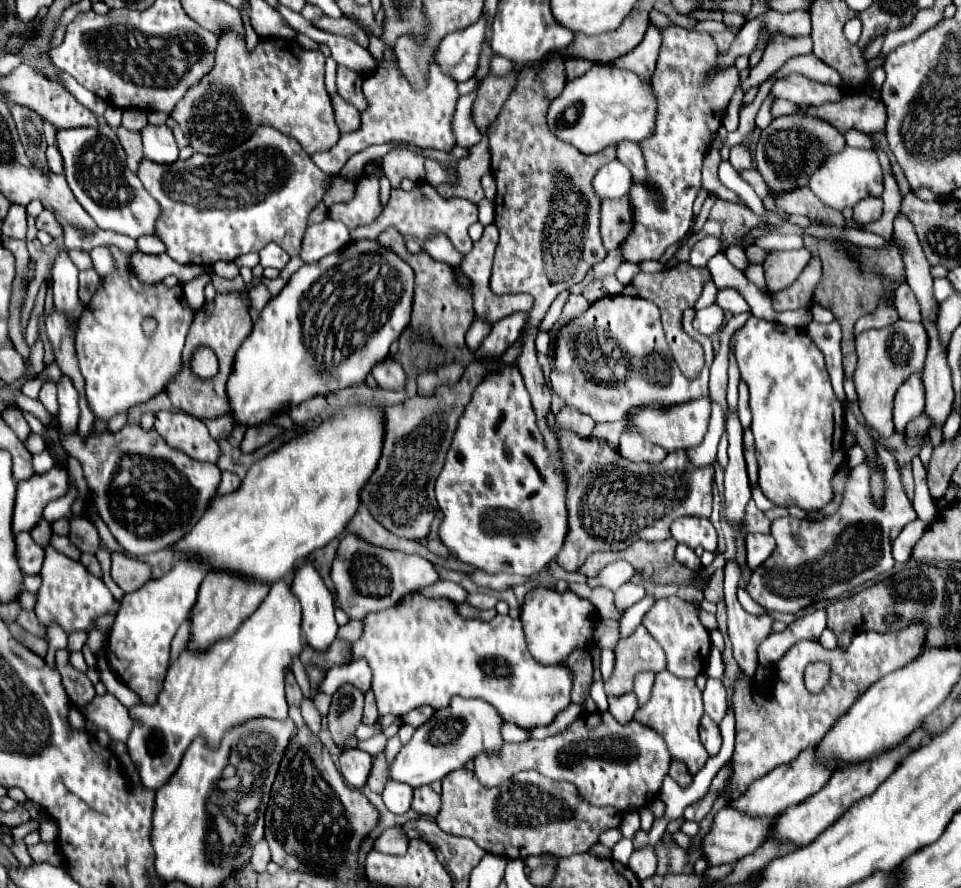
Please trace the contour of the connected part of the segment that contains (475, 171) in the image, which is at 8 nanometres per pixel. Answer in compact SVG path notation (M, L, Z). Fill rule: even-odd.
M483 132L483 140L469 148L469 154L457 162L459 172L459 184L457 186L441 186L437 188L441 196L461 196L467 200L473 200L473 204L479 204L485 194L481 188L481 176L489 172L489 146L487 146L487 134Z

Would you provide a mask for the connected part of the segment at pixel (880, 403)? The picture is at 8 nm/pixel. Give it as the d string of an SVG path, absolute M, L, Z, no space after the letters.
M897 320L895 324L889 324L881 330L867 330L865 334L859 334L855 340L855 348L857 368L853 380L861 414L873 432L889 438L893 434L893 394L913 372L919 372L923 368L927 354L927 332L921 322Z

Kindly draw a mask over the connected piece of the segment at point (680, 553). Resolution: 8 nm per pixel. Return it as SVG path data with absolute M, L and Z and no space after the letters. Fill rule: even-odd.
M677 544L675 548L675 556L681 564L689 566L689 568L699 568L701 566L701 560L695 556L695 552L691 548L687 548L685 544Z

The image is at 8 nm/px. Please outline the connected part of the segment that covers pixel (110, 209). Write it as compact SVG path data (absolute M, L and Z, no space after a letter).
M73 128L57 132L57 146L65 162L65 178L73 190L77 202L103 230L113 230L131 238L155 234L155 224L161 214L161 206L149 192L145 192L141 180L127 168L125 152L115 136L113 128Z

